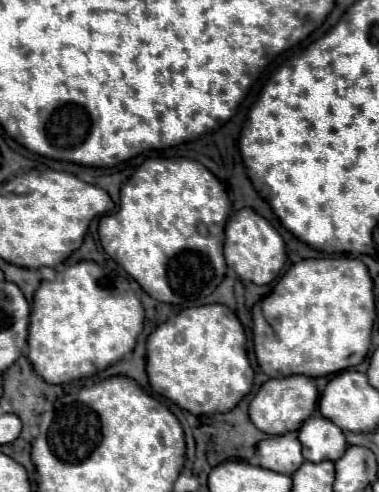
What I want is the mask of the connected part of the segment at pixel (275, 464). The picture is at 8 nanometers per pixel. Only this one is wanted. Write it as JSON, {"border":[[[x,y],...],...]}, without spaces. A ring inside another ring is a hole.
{"border":[[[285,433],[277,437],[269,437],[257,443],[259,465],[283,475],[291,475],[293,469],[299,469],[303,463],[301,443],[297,433]]]}

